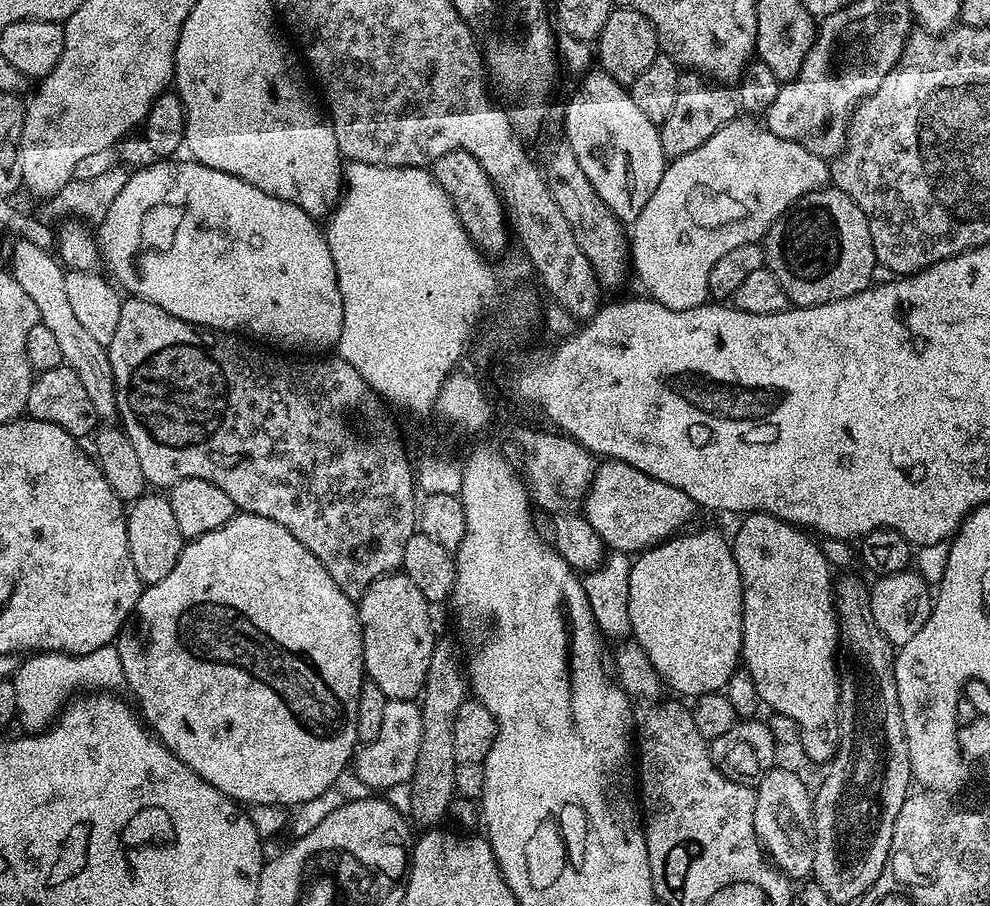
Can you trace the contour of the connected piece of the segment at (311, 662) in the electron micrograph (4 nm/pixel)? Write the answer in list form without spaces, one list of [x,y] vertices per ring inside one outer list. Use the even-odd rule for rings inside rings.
[[[240,512],[232,516],[230,522],[218,526],[218,530],[210,530],[210,534],[187,541],[182,554],[178,554],[178,562],[174,562],[174,570],[170,570],[162,582],[149,584],[141,591],[136,609],[114,645],[121,656],[126,688],[136,695],[135,703],[152,731],[179,760],[186,762],[186,766],[198,774],[198,778],[210,782],[210,786],[241,806],[276,804],[287,809],[288,804],[308,804],[326,795],[353,759],[358,744],[358,696],[366,682],[364,627],[360,624],[357,605],[349,596],[342,594],[342,590],[338,590],[326,566],[322,566],[310,550],[306,550],[306,546],[302,546],[302,542],[298,542],[286,526],[278,526],[278,522],[270,522],[270,518]]]

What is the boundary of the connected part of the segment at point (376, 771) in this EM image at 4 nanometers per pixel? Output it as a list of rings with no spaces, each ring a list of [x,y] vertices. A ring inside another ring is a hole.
[[[388,699],[386,711],[382,717],[382,730],[379,732],[378,738],[367,741],[354,756],[356,776],[368,787],[365,789],[386,790],[390,786],[398,786],[398,782],[409,782],[414,774],[422,736],[423,714],[421,705],[416,700]]]

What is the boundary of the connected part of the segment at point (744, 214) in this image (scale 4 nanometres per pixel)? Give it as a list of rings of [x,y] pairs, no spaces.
[[[737,118],[716,131],[710,138],[706,138],[706,142],[702,142],[702,146],[698,146],[698,150],[690,150],[690,154],[682,154],[675,157],[671,161],[670,166],[665,167],[664,177],[658,186],[658,190],[654,190],[654,194],[650,194],[650,202],[642,213],[642,221],[644,220],[644,229],[640,232],[640,280],[644,283],[644,288],[651,299],[656,300],[660,304],[665,304],[667,308],[675,308],[676,310],[690,310],[697,308],[699,304],[705,303],[709,299],[708,283],[710,282],[710,272],[714,268],[714,264],[718,258],[726,254],[727,251],[734,250],[735,247],[742,246],[743,243],[757,243],[763,241],[768,235],[768,231],[772,229],[772,223],[780,219],[797,200],[808,192],[817,191],[829,183],[830,180],[830,164],[825,157],[810,154],[810,150],[806,150],[802,146],[798,146],[796,142],[790,142],[784,138],[778,138],[767,127],[755,124],[755,119]]]

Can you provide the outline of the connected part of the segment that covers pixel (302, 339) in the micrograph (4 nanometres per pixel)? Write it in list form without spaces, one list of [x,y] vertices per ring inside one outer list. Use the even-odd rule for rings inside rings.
[[[160,158],[152,162],[156,164],[148,164],[137,172],[133,171],[129,175],[126,186],[122,188],[122,194],[118,194],[118,198],[114,200],[114,206],[106,210],[106,218],[99,221],[100,254],[103,265],[112,270],[110,271],[111,279],[125,293],[128,291],[129,297],[154,302],[154,306],[162,306],[166,314],[174,314],[174,318],[182,318],[187,324],[203,326],[225,334],[243,334],[261,345],[271,346],[273,349],[283,350],[288,354],[324,354],[335,349],[342,334],[342,294],[336,285],[334,258],[330,258],[328,238],[325,229],[321,225],[320,228],[316,225],[319,224],[317,217],[294,206],[294,202],[274,198],[258,190],[258,186],[250,186],[250,182],[242,182],[242,178],[234,178],[222,170],[214,170],[205,164],[197,164],[191,158],[180,159]]]

